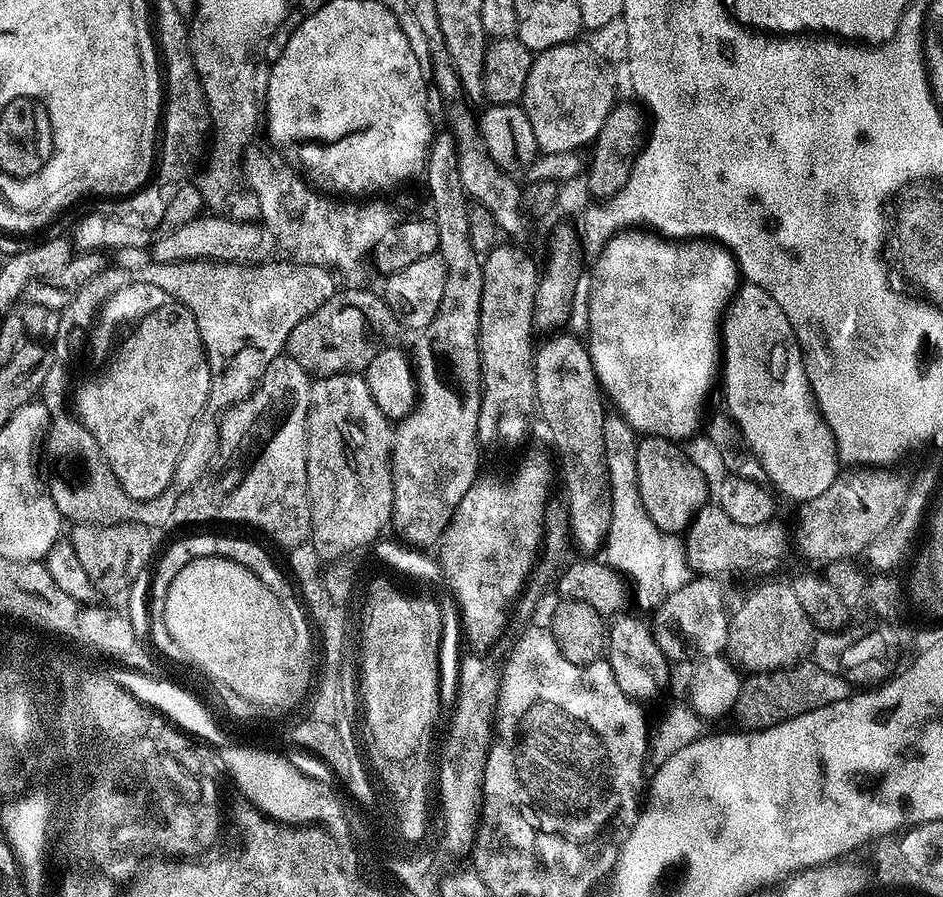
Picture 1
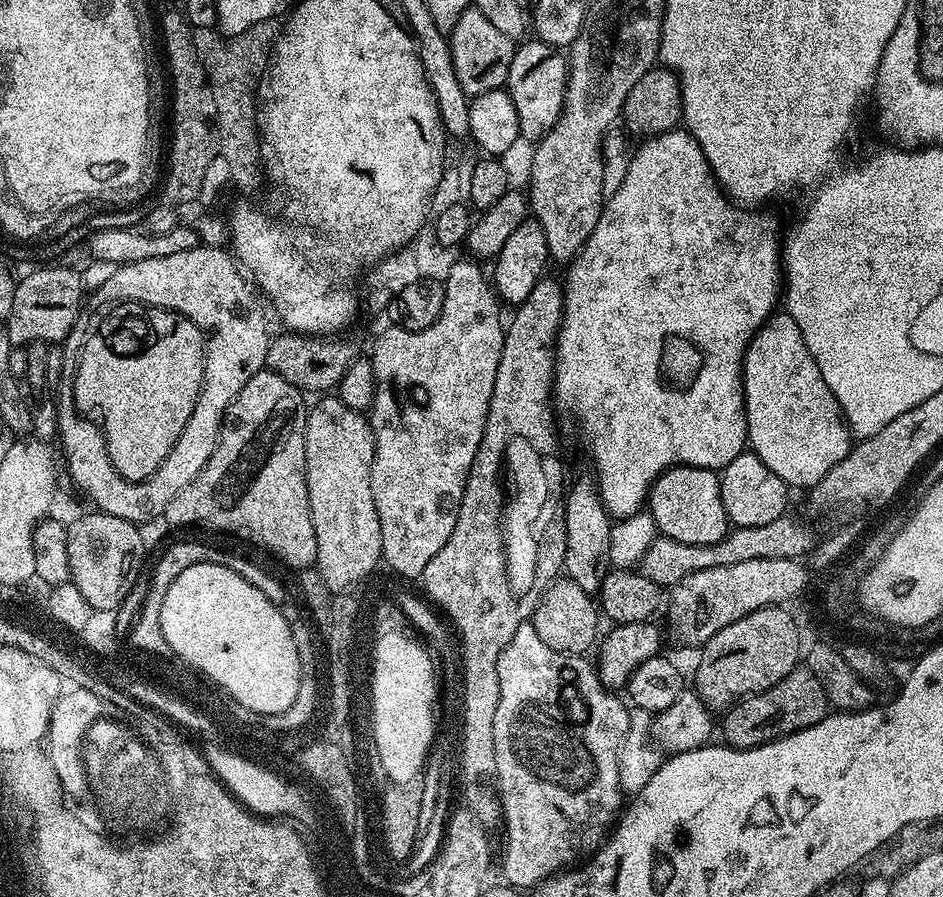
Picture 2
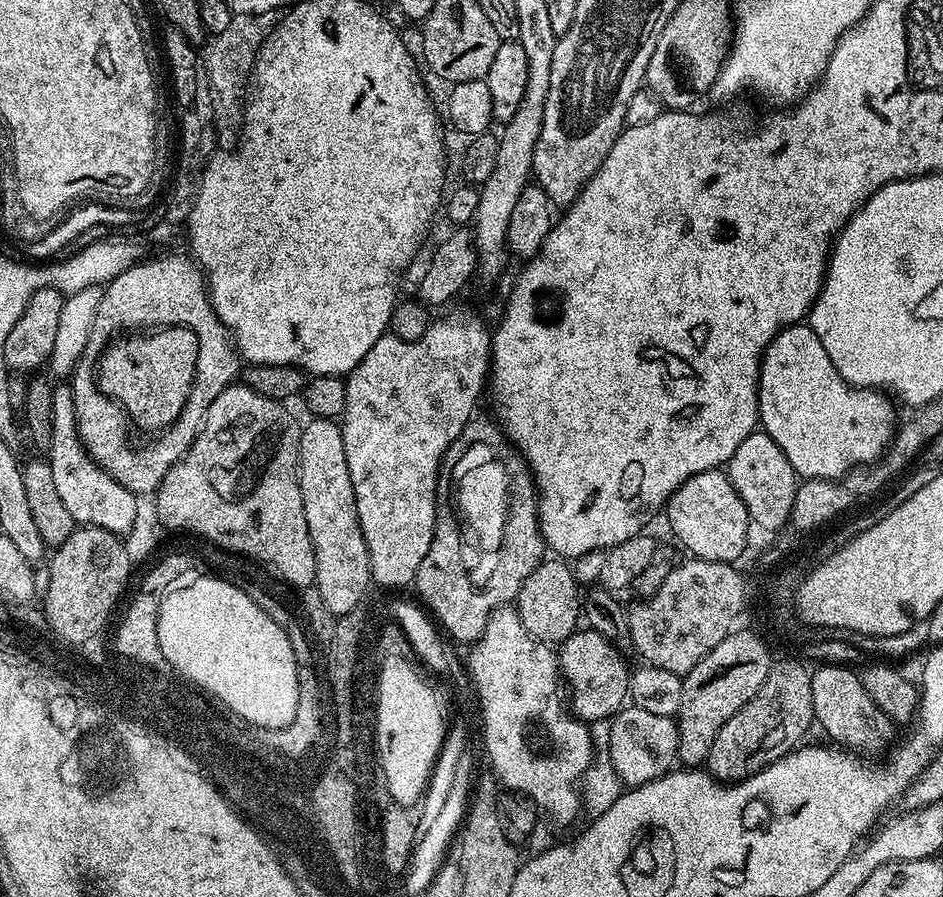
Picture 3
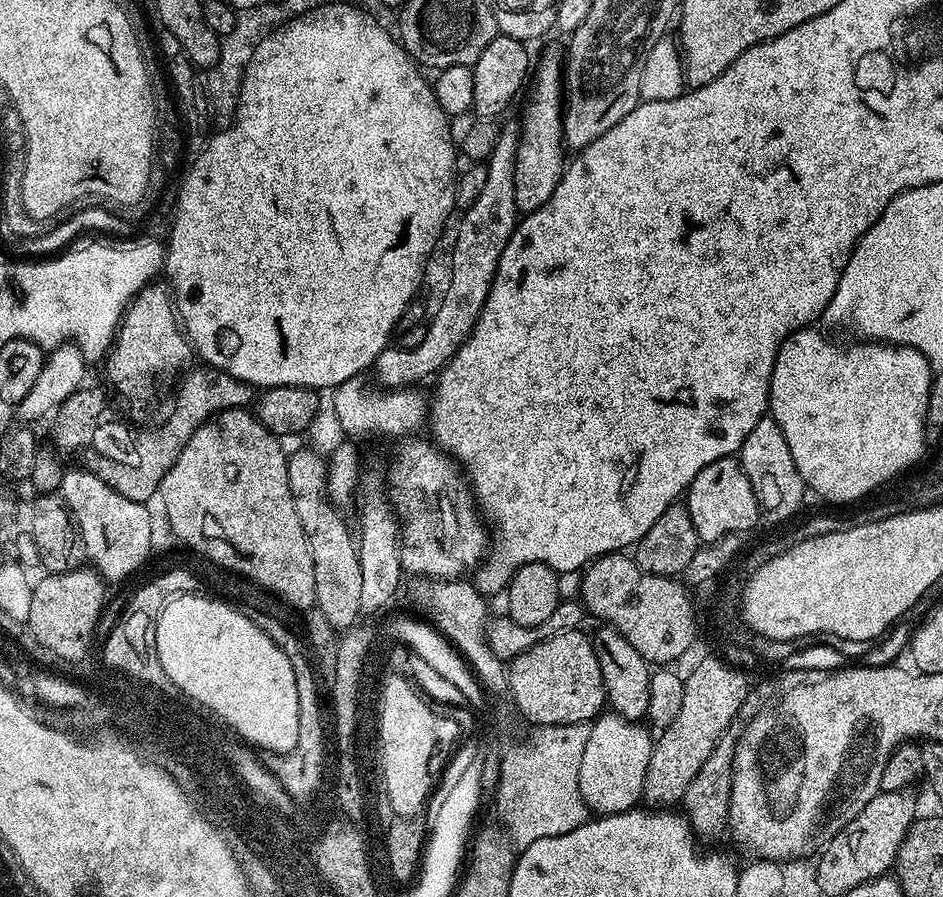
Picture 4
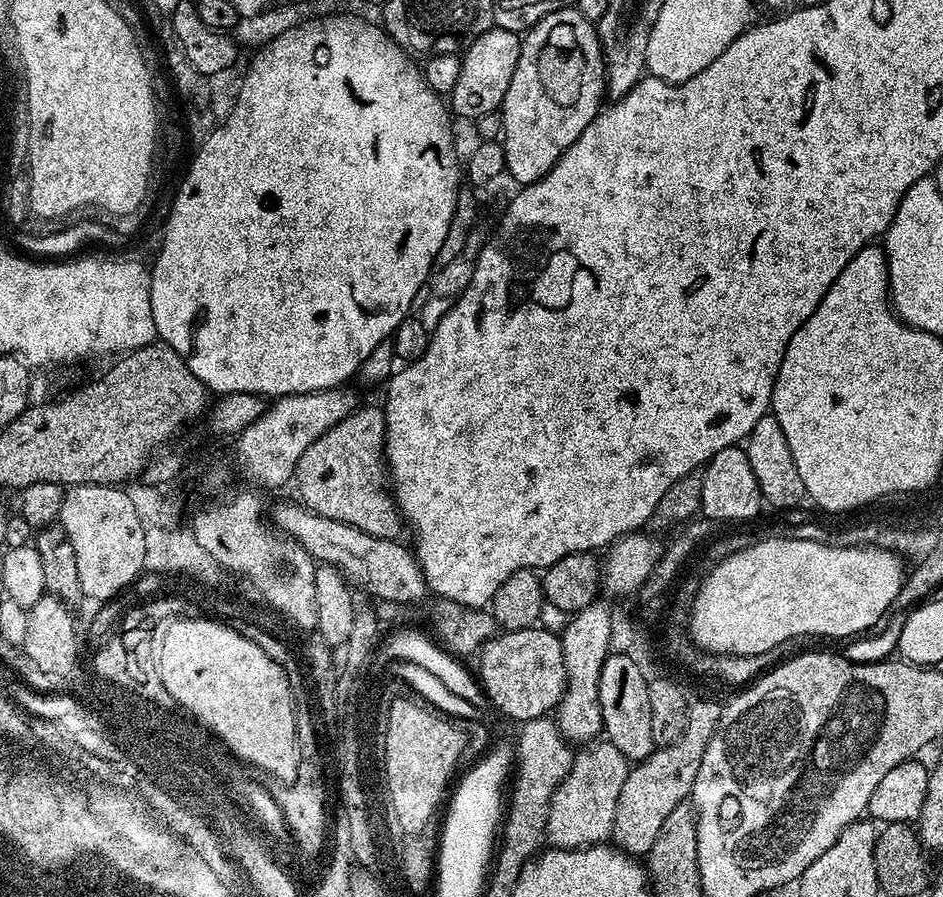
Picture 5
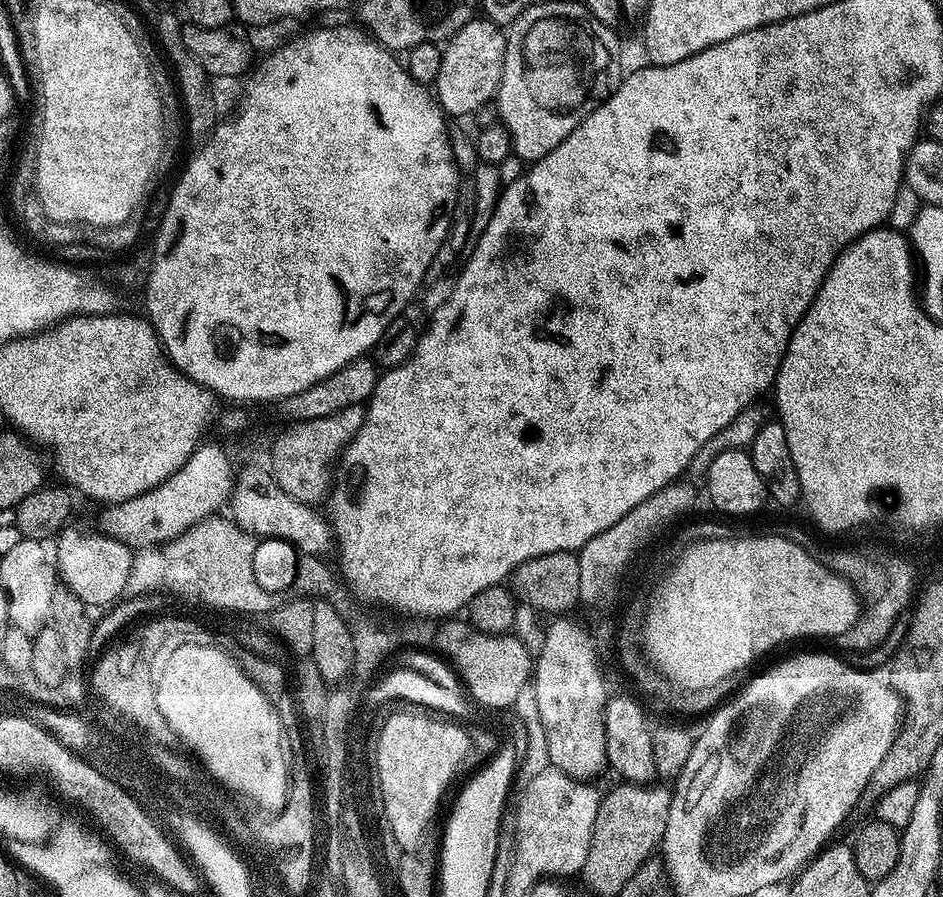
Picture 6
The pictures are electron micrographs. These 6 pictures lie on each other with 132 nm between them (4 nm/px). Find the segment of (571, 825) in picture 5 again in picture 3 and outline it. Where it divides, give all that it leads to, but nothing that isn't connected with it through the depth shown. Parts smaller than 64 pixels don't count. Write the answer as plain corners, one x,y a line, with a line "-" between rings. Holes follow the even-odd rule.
625,706
616,713
608,732
606,759
614,766
624,786
635,786
665,776
677,763
680,729
671,716
650,714
635,706

